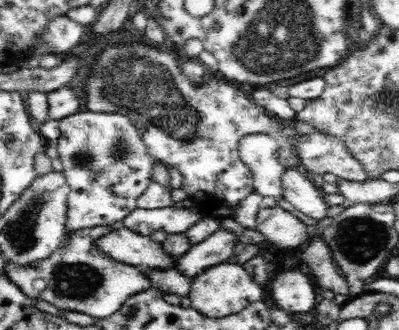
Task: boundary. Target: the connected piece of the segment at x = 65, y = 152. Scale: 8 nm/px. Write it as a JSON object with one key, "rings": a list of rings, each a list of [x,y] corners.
{"rings":[[[77,112],[59,120],[57,128],[59,138],[55,144],[63,166],[61,174],[71,188],[65,232],[123,222],[137,210],[137,200],[153,182],[153,166],[157,164],[149,156],[137,126],[127,116],[113,112]]]}

